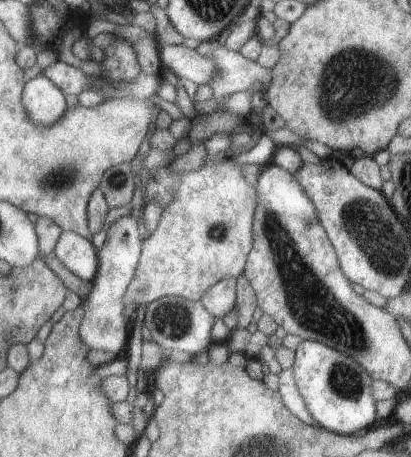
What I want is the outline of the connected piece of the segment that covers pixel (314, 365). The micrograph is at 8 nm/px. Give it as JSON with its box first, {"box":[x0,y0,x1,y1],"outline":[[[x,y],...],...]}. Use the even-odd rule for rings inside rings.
{"box":[291,340,379,435],"outline":[[[301,340],[291,368],[308,411],[323,428],[337,434],[353,435],[379,420],[377,401],[372,395],[373,379],[353,357],[317,341]]]}

